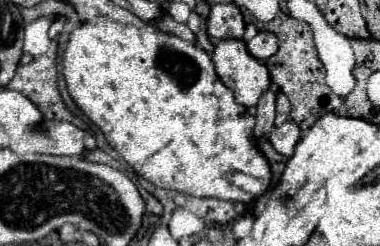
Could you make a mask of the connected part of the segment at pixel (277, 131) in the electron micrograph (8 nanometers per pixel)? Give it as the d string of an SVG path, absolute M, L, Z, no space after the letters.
M286 120L282 126L276 126L276 128L272 130L270 142L272 142L272 146L274 146L280 154L292 156L294 146L296 146L300 134L302 134L300 128L298 128L292 120Z

